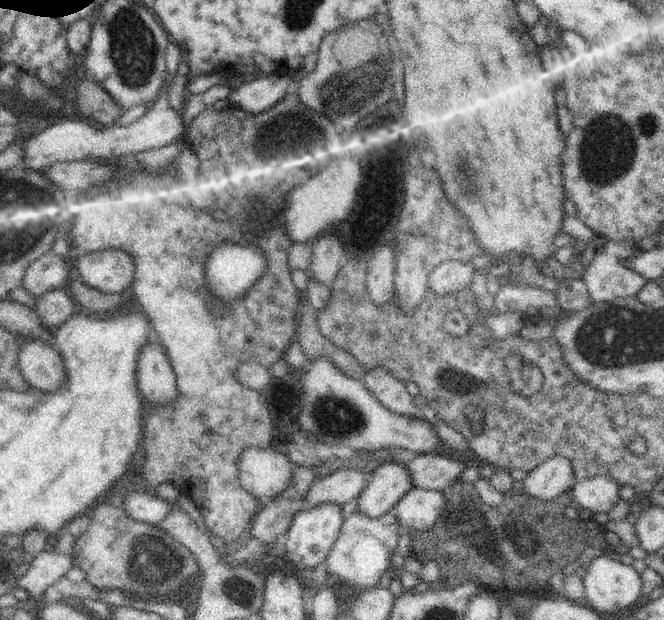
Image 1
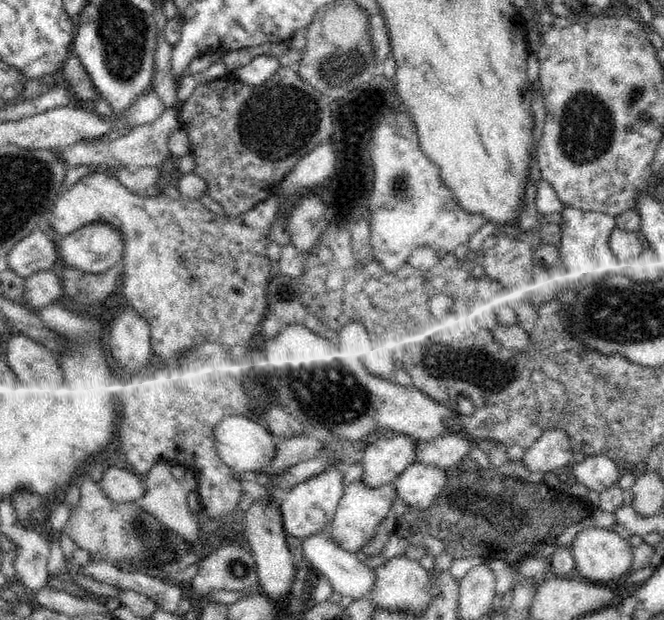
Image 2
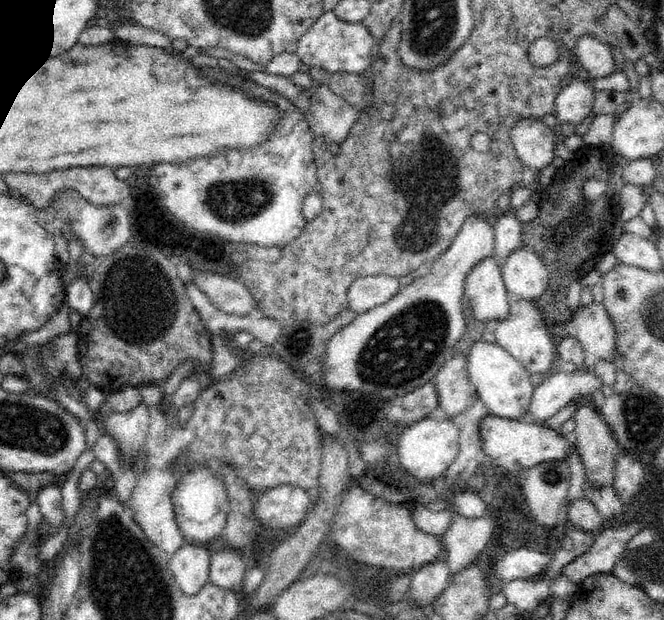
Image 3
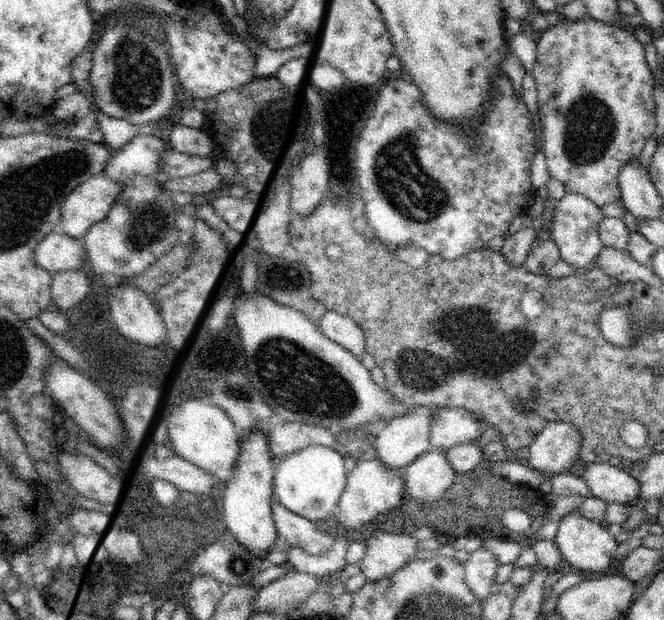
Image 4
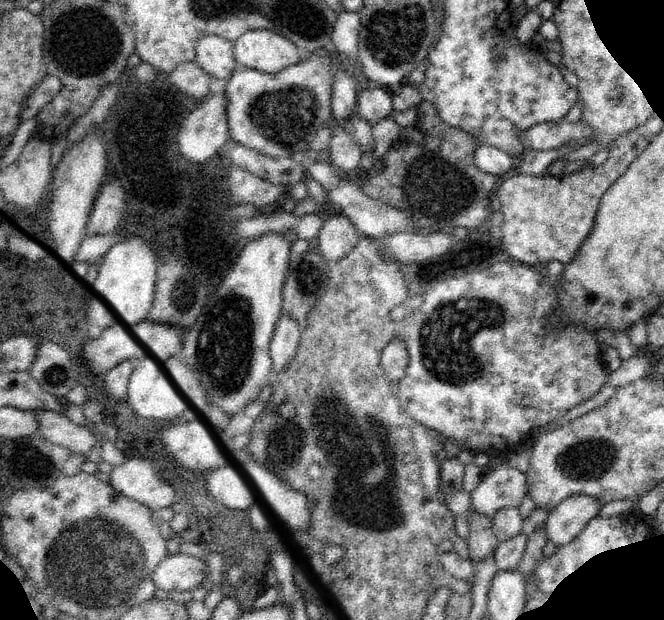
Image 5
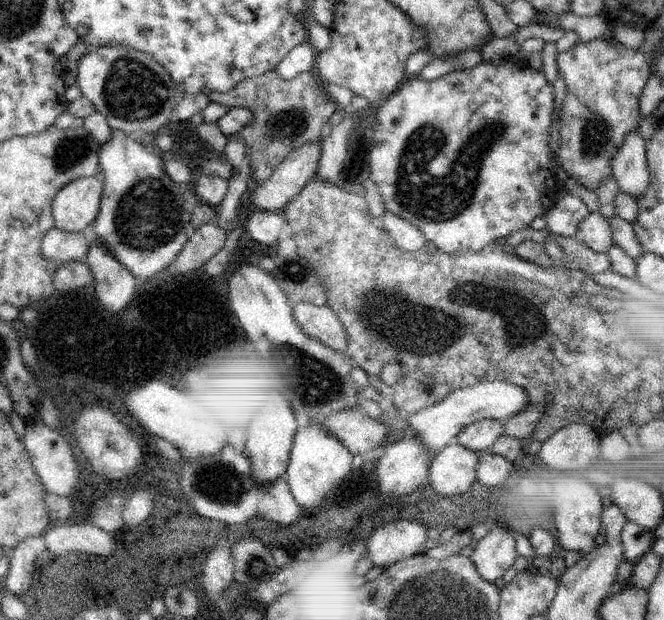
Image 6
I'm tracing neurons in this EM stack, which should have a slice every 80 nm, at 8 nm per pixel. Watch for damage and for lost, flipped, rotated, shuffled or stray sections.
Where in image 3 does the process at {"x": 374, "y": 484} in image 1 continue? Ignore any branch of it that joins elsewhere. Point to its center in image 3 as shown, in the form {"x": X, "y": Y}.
{"x": 485, "y": 287}

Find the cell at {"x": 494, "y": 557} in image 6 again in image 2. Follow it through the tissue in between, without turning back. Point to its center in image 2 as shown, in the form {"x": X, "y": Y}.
{"x": 476, "y": 595}

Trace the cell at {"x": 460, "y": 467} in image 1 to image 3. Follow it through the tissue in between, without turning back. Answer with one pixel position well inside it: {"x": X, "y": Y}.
{"x": 508, "y": 229}

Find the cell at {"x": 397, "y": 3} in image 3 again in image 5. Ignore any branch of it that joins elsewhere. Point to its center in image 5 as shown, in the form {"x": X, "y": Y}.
{"x": 481, "y": 540}

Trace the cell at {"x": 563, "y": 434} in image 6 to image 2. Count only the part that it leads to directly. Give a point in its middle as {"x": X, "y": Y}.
{"x": 552, "y": 453}

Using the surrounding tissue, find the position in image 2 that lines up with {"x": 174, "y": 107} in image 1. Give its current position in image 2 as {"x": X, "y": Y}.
{"x": 162, "y": 85}

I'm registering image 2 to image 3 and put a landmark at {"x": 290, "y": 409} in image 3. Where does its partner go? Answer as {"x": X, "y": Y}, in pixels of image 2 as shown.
{"x": 221, "y": 300}

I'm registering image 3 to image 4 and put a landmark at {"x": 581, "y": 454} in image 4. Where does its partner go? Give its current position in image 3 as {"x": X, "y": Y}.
{"x": 547, "y": 111}

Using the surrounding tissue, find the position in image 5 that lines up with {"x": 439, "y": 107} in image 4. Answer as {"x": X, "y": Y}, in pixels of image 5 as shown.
{"x": 533, "y": 323}

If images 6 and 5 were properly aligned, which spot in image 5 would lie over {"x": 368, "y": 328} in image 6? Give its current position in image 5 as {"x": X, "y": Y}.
{"x": 302, "y": 367}

